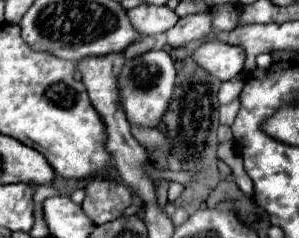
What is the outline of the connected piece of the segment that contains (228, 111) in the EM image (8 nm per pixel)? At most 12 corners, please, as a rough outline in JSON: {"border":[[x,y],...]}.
{"border":[[239,100],[221,106],[221,124],[231,126]]}

